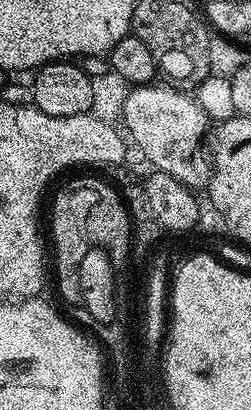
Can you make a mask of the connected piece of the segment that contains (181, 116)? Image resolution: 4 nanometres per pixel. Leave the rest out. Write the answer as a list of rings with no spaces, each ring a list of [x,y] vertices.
[[[151,82],[129,89],[123,103],[121,123],[126,123],[125,131],[130,131],[129,139],[154,163],[157,171],[172,178],[186,182],[194,172],[194,155],[198,152],[198,143],[206,132],[208,117],[193,95],[185,96],[185,91],[174,86],[157,88]]]

